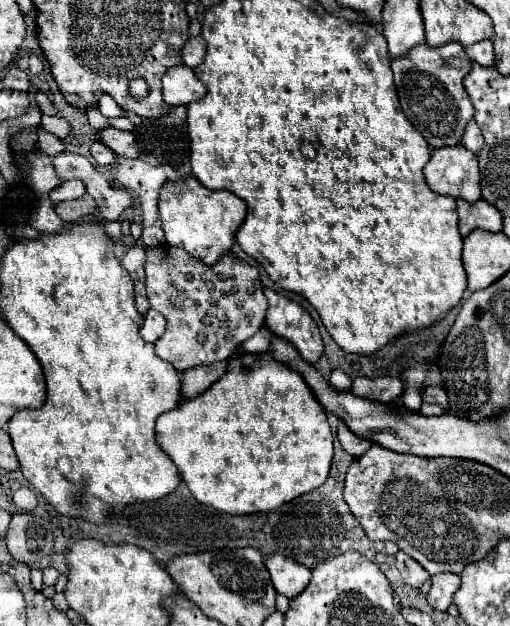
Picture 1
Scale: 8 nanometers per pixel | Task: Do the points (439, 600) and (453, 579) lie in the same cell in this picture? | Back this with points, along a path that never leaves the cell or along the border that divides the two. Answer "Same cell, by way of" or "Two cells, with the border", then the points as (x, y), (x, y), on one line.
Same cell, by way of (446, 590)

